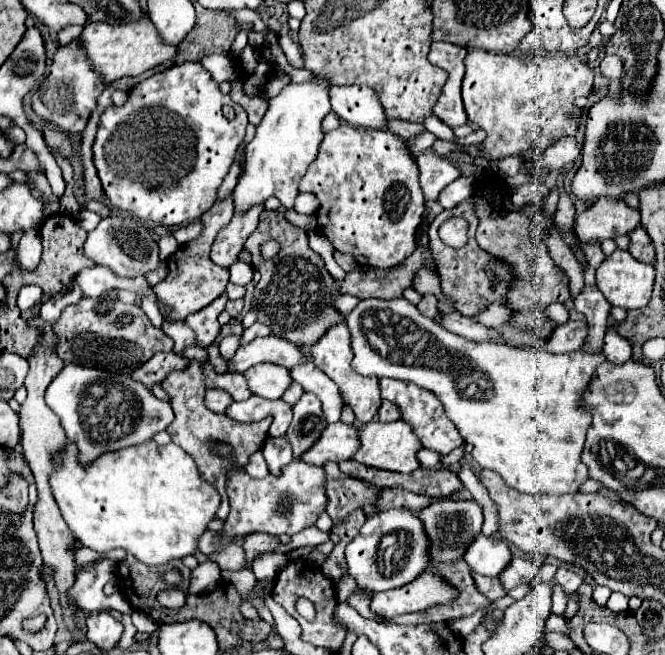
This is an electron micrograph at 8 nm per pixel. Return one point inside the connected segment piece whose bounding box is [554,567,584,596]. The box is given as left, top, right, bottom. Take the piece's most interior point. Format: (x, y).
(564, 577)

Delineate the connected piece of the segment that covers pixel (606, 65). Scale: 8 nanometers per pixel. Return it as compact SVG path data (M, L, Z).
M604 56L604 60L600 62L600 72L608 80L618 80L620 74L622 74L622 58L618 58L618 56Z

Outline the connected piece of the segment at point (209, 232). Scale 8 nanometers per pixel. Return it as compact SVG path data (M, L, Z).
M228 196L224 200L216 200L214 206L202 215L202 224L204 224L202 236L198 240L192 240L192 242L180 246L166 260L166 264L168 264L168 276L166 276L166 280L162 280L162 282L158 282L154 286L154 292L156 292L158 300L170 308L170 312L166 316L168 322L182 322L188 314L194 314L194 312L206 308L208 304L212 304L226 290L230 274L228 274L226 268L216 266L210 260L210 246L212 246L216 234L220 232L220 228L230 222L232 212L234 212L232 196Z

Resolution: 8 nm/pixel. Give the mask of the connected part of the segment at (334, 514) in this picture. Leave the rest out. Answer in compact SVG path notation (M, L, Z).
M336 462L324 464L328 482L326 482L326 494L328 494L328 508L332 522L344 522L354 510L364 510L366 516L372 516L378 512L378 498L380 490L372 486L366 480L358 480L352 476L346 476L340 472Z

